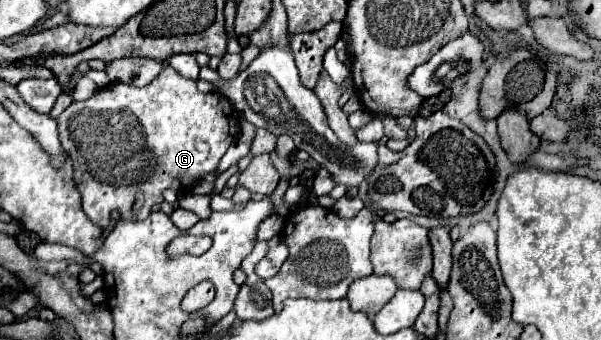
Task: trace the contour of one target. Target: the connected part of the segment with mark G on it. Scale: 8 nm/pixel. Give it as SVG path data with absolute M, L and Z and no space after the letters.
M164 65L164 69L158 73L158 77L144 85L144 87L134 87L134 85L124 85L124 83L112 83L104 89L98 89L90 99L86 101L72 101L72 105L62 111L58 117L56 117L56 123L58 123L58 135L60 135L60 143L64 147L64 151L68 153L70 161L74 163L74 181L78 183L78 191L82 195L82 207L84 207L84 213L90 217L92 223L100 225L100 227L108 227L110 225L110 213L112 211L120 211L122 215L122 221L124 219L132 219L132 221L138 221L138 219L146 219L150 215L150 209L152 205L158 205L162 203L162 193L164 189L172 187L176 189L178 193L186 193L192 189L192 185L198 181L200 175L204 173L214 173L220 159L224 157L224 153L228 151L228 147L236 141L236 135L238 135L238 111L232 107L232 103L220 95L220 93L200 93L196 89L196 81L192 79L186 79L182 77L174 67L170 65Z

